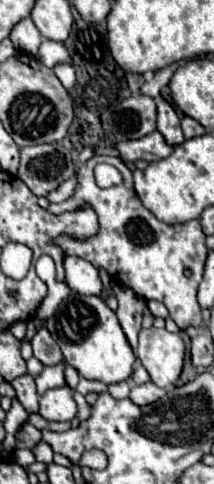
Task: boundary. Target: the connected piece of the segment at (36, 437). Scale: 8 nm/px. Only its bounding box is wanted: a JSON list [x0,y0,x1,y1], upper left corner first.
[17,424,41,448]

